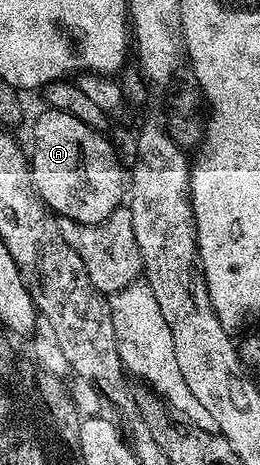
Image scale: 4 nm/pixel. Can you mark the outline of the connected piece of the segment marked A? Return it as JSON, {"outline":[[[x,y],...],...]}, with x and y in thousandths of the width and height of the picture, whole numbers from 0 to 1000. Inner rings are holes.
{"outline":[[[177,232],[127,269],[127,316],[112,320],[115,391],[188,452],[231,469],[304,482],[404,480],[427,458],[469,443],[488,406],[481,363],[392,284],[350,277],[327,262],[238,237]]]}

